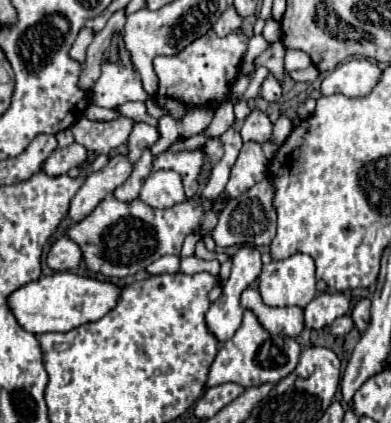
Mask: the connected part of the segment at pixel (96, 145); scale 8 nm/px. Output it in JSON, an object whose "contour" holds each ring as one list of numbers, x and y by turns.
{"contour":[[79,118,73,126,74,139,89,152,89,160,93,160,101,152,109,152,127,142,127,136,133,130,135,120,119,118,113,122,93,122,87,118]]}

